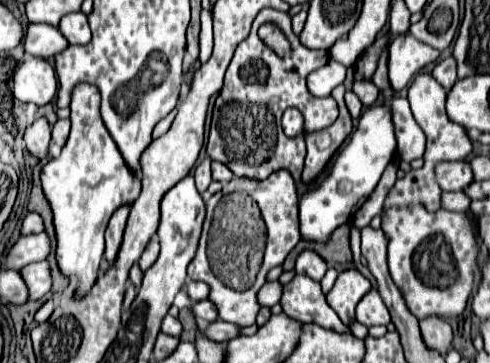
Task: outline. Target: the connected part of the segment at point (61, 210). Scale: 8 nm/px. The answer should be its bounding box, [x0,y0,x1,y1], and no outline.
[41,83,141,295]

